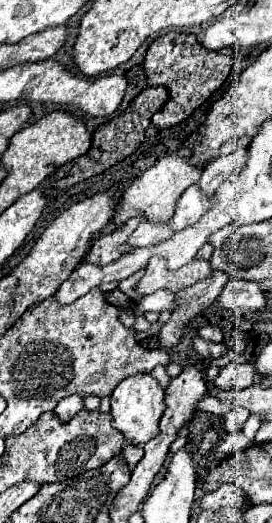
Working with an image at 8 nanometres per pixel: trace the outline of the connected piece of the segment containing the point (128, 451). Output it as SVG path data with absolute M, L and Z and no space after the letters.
M127 443L127 445L123 447L123 457L125 457L125 461L129 463L129 467L133 469L133 467L139 463L139 459L143 457L143 447L141 447L141 445L135 445L135 443Z

